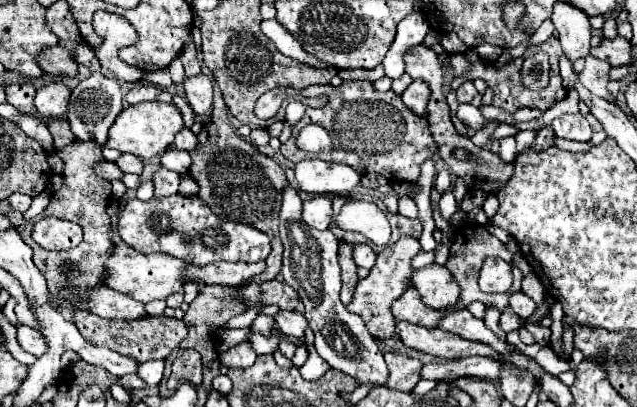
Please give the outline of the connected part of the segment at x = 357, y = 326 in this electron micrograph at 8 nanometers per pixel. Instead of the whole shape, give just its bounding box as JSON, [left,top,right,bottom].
[279,186,389,384]

